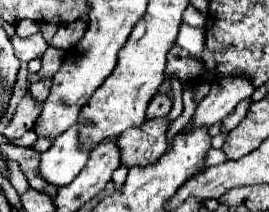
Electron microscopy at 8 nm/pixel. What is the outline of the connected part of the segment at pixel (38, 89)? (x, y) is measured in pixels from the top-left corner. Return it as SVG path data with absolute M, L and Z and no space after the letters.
M39 80L29 86L29 92L33 94L37 104L43 104L43 100L49 96L49 86L51 86L51 80Z

